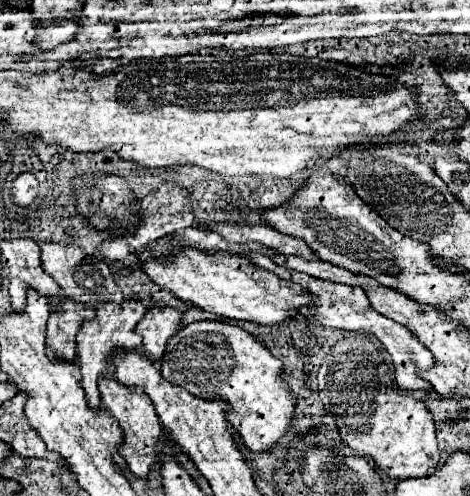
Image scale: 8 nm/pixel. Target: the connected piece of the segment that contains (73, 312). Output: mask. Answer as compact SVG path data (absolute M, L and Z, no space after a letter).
M62 298L60 312L52 312L48 318L48 354L64 362L72 362L76 356L76 334L84 320L92 320L94 310L84 304Z

